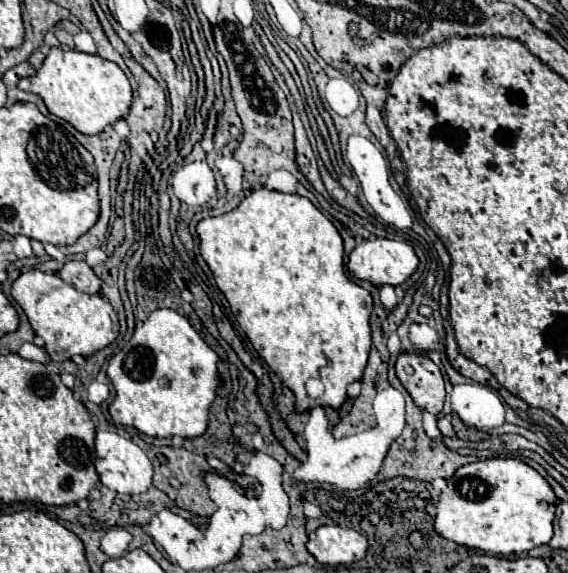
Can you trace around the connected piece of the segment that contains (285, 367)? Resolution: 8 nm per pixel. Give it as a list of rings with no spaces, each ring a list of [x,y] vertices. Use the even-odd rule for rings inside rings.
[[[257,189],[251,191],[233,211],[219,215],[219,217],[211,217],[211,219],[203,219],[197,225],[197,235],[199,235],[199,243],[201,243],[201,255],[205,259],[205,263],[209,265],[217,287],[223,291],[223,295],[227,297],[233,315],[237,317],[237,323],[241,325],[241,329],[247,333],[249,341],[253,343],[253,347],[257,349],[257,353],[267,361],[267,365],[281,377],[281,381],[295,393],[297,397],[297,411],[305,411],[305,409],[313,409],[317,405],[329,405],[333,409],[339,409],[343,405],[343,401],[347,399],[347,387],[349,383],[353,383],[355,379],[361,379],[361,373],[365,369],[365,361],[369,355],[369,347],[371,347],[371,329],[369,329],[369,315],[373,309],[371,303],[371,295],[369,291],[365,291],[363,287],[359,287],[357,283],[353,283],[347,275],[345,275],[345,267],[343,267],[343,239],[339,235],[339,231],[335,229],[335,225],[305,197],[301,195],[287,195],[287,193],[279,193],[279,191],[269,191],[269,189]],[[307,379],[321,379],[325,385],[325,393],[319,399],[309,399],[305,393],[305,381]]]

